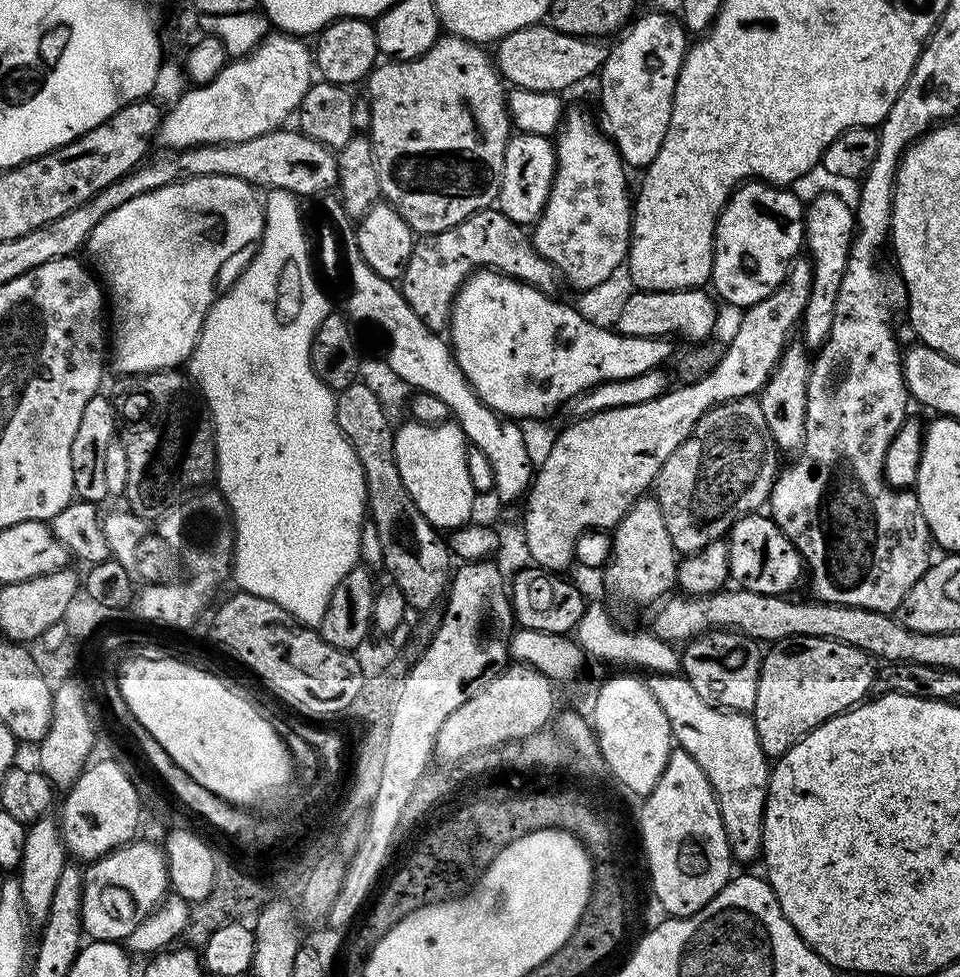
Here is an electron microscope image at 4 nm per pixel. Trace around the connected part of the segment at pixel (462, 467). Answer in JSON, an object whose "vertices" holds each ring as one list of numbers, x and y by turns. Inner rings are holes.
{"vertices":[[409,422,410,424,404,424,395,429,394,435,396,441,394,442,394,452,396,454,396,461,398,462,398,474,402,474,402,482,406,486,406,490,410,494,410,498,414,502,414,506,418,506,420,513,432,523,432,527,437,530,459,530,464,527,473,519,472,507,476,504,478,499,478,493,475,486,472,484,472,475,468,469,468,453,470,451,470,445,465,437,464,432,456,425,455,422,447,422,448,424,428,424,429,422]]}

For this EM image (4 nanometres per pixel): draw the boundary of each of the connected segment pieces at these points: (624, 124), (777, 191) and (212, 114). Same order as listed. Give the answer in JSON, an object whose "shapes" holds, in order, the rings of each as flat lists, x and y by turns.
{"shapes":[[[652,12,638,20,619,37,621,40,616,45,611,45,598,81,600,104,608,119,607,135,629,169,643,170,662,150,662,138,666,138,670,126,676,79,690,40,683,23,671,20,664,12]],[[753,179,739,185,724,203,716,222,710,288,721,301,733,304,737,310,762,302,785,283,792,259,805,247,806,204,792,191,788,186]],[[276,30,261,40,251,52,229,59,210,83,189,87,189,92,182,93,180,101,169,112,167,109,160,121,159,143,161,140,168,150,190,149,211,144,242,143,276,129,283,129,289,123,287,120,293,119,303,96,314,83,314,52,309,45,307,48,304,44,307,43,303,39]]]}

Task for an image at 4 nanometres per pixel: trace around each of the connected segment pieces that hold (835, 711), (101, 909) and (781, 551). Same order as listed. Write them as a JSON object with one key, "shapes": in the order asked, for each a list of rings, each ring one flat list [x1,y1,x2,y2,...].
{"shapes":[[[798,636,773,643,764,657,754,709,756,733,764,755,783,756,806,734,861,703,869,695,872,683,877,683,875,666,868,653,837,640]],[[139,840,116,848,84,868,80,922,92,940,127,941,134,929,165,903,169,895,168,859,164,856,163,847,159,843,147,844]],[[749,514,737,520,731,526,731,531,726,536,729,552,729,570,731,579,737,580,739,587,746,592,766,594,767,596,784,596,800,580,800,575,805,575,806,565,804,557,792,545,792,540,777,526,776,521,768,514]]]}

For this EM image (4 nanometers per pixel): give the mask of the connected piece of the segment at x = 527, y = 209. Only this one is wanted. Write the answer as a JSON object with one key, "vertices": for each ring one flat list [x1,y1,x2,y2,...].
{"vertices":[[529,132,513,135,506,146,502,166,498,197,500,212,521,226,535,225,536,219,544,212,555,179,556,150,553,141,547,136,535,136]]}

